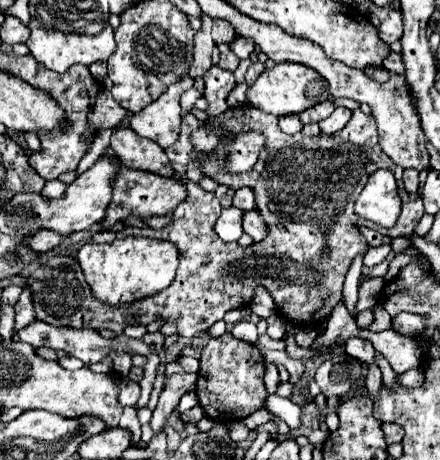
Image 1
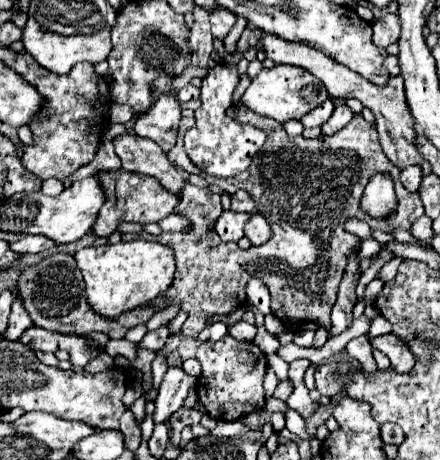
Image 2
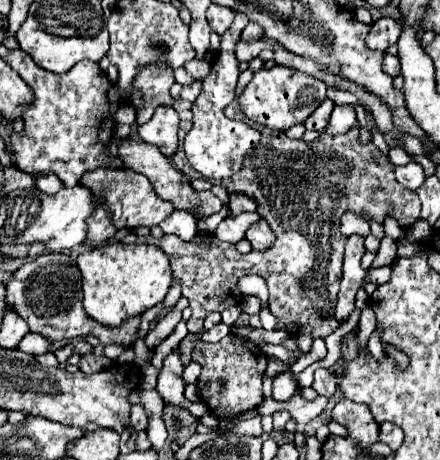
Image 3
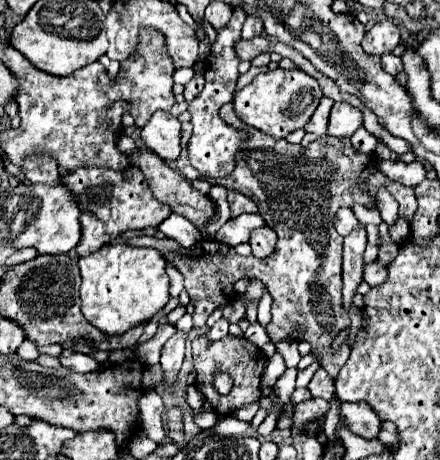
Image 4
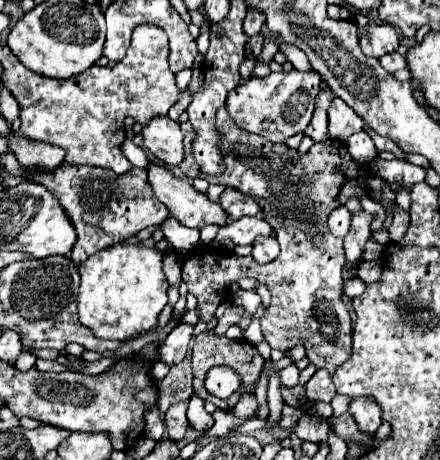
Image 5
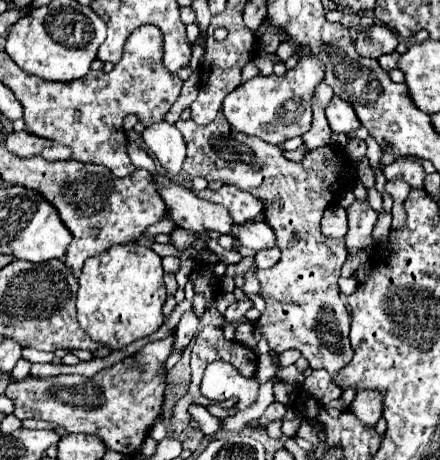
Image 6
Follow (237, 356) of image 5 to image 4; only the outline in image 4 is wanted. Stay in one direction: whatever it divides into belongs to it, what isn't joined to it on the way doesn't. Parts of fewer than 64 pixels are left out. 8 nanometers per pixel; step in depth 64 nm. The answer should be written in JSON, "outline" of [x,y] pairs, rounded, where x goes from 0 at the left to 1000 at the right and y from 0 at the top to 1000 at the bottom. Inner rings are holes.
{"outline":[[[450,730],[436,743],[436,770],[441,770],[441,804],[445,804],[445,843],[464,857],[464,865],[486,883],[486,891],[505,904],[520,904],[545,883],[564,874],[591,870],[593,828],[600,796],[605,796],[605,774],[586,752],[564,743],[559,735],[532,735],[532,730],[509,730],[505,739],[477,743],[468,730]],[[491,809],[518,809],[532,822],[532,843],[518,861],[500,861],[482,843],[482,826]]]}

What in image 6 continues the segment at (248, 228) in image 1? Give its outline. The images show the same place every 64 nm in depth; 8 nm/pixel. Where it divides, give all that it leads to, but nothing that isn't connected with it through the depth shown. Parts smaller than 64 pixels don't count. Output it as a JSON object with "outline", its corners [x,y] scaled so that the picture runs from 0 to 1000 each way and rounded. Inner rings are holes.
{"outline":[[[632,537],[593,543],[580,554],[580,574],[586,585],[607,585],[623,578],[636,559],[639,548]]]}

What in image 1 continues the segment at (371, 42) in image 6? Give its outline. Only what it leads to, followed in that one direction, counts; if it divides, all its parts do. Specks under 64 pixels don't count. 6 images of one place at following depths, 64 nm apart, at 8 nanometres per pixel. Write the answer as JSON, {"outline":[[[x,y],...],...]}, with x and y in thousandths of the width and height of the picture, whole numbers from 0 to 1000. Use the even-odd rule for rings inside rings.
{"outline":[[[886,22],[882,35],[859,52],[859,78],[864,87],[873,87],[873,96],[891,96],[900,87],[909,87],[914,78],[914,30],[909,22]]]}

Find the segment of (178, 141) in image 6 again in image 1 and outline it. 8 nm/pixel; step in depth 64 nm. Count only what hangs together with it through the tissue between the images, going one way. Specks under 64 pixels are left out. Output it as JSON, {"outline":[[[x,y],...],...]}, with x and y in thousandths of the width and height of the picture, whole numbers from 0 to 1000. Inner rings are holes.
{"outline":[[[418,165],[418,174],[405,174],[364,209],[350,217],[341,230],[332,230],[323,243],[305,248],[295,257],[295,278],[327,300],[341,300],[359,309],[373,326],[386,322],[405,304],[409,287],[409,209],[427,191],[436,191],[441,174],[436,165]]]}

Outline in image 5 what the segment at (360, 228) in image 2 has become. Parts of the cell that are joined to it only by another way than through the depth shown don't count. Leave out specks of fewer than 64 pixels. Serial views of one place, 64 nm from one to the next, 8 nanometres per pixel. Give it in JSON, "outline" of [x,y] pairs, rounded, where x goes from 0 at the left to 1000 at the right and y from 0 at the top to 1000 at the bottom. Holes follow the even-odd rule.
{"outline":[[[773,448],[773,452],[764,452],[764,457],[745,470],[745,496],[750,496],[755,509],[782,517],[786,504],[795,500],[795,478],[800,478],[795,461],[791,461],[782,448]]]}

